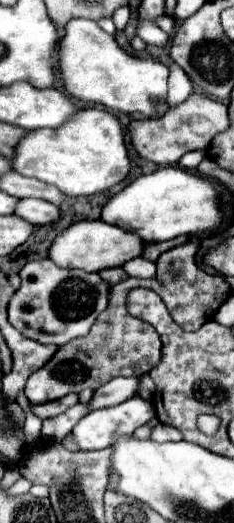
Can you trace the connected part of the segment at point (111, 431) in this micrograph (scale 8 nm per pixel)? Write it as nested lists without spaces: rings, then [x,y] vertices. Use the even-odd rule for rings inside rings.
[[[133,396],[119,406],[89,412],[77,422],[71,434],[81,450],[103,450],[111,446],[115,434],[133,434],[151,418],[155,418],[153,404],[149,400]]]

